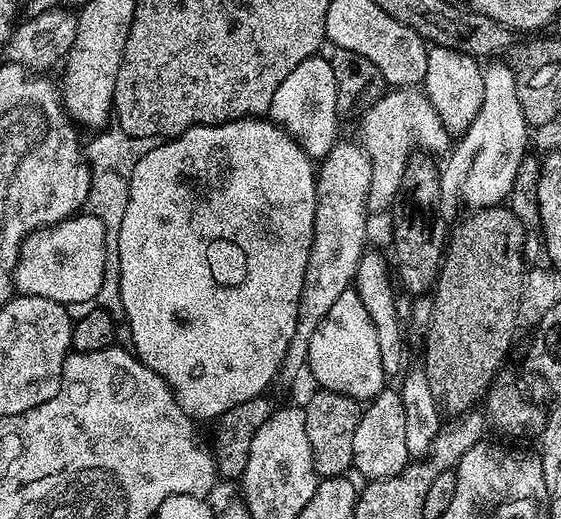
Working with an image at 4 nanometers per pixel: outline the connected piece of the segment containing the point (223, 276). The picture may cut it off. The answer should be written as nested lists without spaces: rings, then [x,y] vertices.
[[[267,117],[238,119],[212,127],[190,127],[177,141],[168,146],[153,149],[141,163],[135,163],[130,174],[128,205],[120,229],[120,297],[125,324],[132,329],[134,354],[153,373],[157,373],[169,385],[177,405],[185,409],[189,418],[218,420],[229,409],[250,399],[260,398],[275,375],[280,374],[285,349],[293,341],[297,329],[297,313],[301,301],[301,289],[305,285],[305,273],[309,265],[309,253],[315,228],[317,167],[313,160],[297,145],[297,141],[285,133]]]

